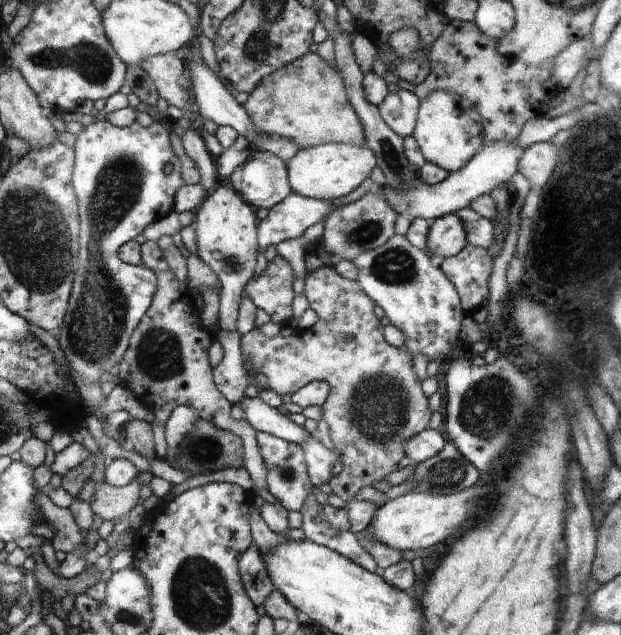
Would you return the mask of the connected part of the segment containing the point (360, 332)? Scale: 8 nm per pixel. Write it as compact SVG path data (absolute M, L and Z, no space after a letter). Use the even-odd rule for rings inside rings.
M327 265L307 274L304 294L309 308L317 314L317 323L313 327L298 330L290 337L267 337L255 327L241 336L241 352L247 372L263 373L270 389L278 395L293 394L313 381L325 381L329 385L327 401L322 405L322 418L329 424L339 464L327 490L348 502L362 487L371 486L397 470L399 461L405 455L407 441L423 431L431 419L431 411L427 407L429 401L421 391L412 356L405 347L395 347L383 339L381 329L375 327L379 325L379 319L373 317L376 304L356 280L342 277L333 266Z

